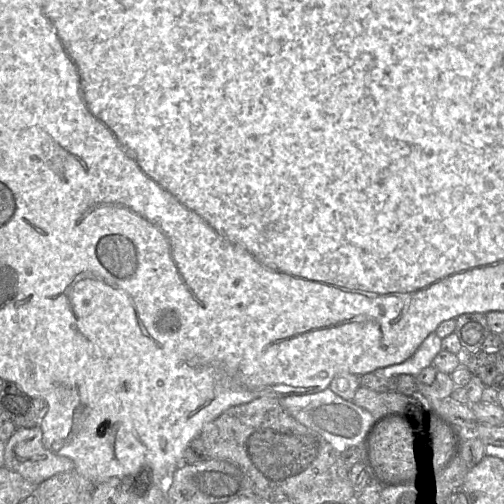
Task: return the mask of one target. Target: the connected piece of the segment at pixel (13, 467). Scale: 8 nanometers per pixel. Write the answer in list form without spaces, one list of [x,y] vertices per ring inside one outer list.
[[[39,426],[15,430],[5,443],[4,467],[36,486],[55,474],[75,469],[71,459],[58,456],[44,447]]]

